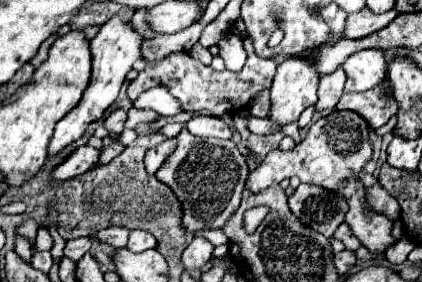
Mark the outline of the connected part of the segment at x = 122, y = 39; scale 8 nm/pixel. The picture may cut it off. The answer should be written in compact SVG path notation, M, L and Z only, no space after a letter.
M118 17L108 19L98 35L90 41L90 53L92 53L92 75L90 75L90 83L82 95L82 99L78 101L78 107L74 107L74 111L70 111L70 115L64 115L58 123L58 127L54 129L54 135L50 139L50 147L48 147L48 157L54 157L56 153L60 153L64 147L68 147L70 143L78 141L80 137L84 137L88 125L92 121L98 121L104 111L116 101L118 91L124 83L126 73L132 69L132 65L140 59L140 45L142 45L142 37L124 21L120 21Z

